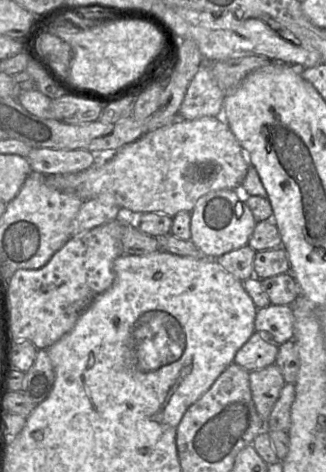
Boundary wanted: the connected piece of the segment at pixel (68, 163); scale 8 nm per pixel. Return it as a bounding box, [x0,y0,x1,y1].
[26,148,98,175]

